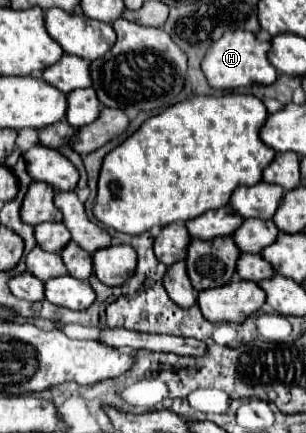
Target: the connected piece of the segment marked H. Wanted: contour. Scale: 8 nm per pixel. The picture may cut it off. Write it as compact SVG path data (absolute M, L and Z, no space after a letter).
M242 29L228 31L218 41L214 41L214 45L210 45L210 49L206 51L202 59L202 71L208 83L214 89L222 89L222 91L232 91L232 89L248 87L248 85L272 85L278 73L266 57L268 51L270 51L270 43L258 41L254 33L242 31Z

